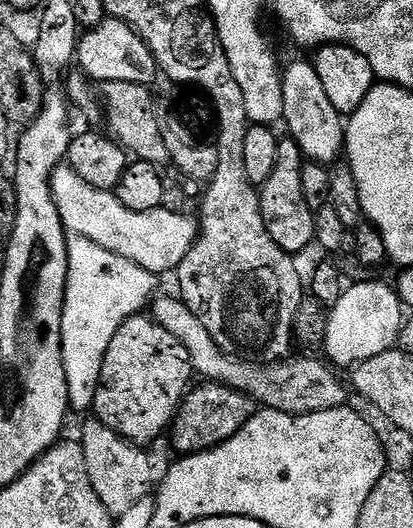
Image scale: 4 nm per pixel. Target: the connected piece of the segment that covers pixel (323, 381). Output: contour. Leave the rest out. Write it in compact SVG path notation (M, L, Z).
M172 294L172 296L156 295L149 305L149 315L152 320L156 320L165 330L169 330L169 334L173 334L173 338L177 338L177 342L181 346L185 346L185 350L191 359L192 369L198 375L200 372L204 381L232 388L233 391L240 392L241 395L248 396L250 400L254 400L256 405L263 408L272 408L290 416L304 416L305 414L317 414L321 410L341 408L348 403L348 389L345 384L345 389L343 389L342 382L335 377L337 375L336 369L322 359L320 359L321 361L314 360L311 357L314 355L303 354L307 356L298 356L298 354L295 354L290 358L276 359L274 362L256 362L254 359L244 358L242 355L230 356L225 354L225 350L221 350L221 346L217 346L217 342L213 342L213 338L209 335L209 330L205 330L205 326L201 326L201 318L197 318L197 314L193 314L193 310L189 310L189 306L184 304L182 299L175 294Z

